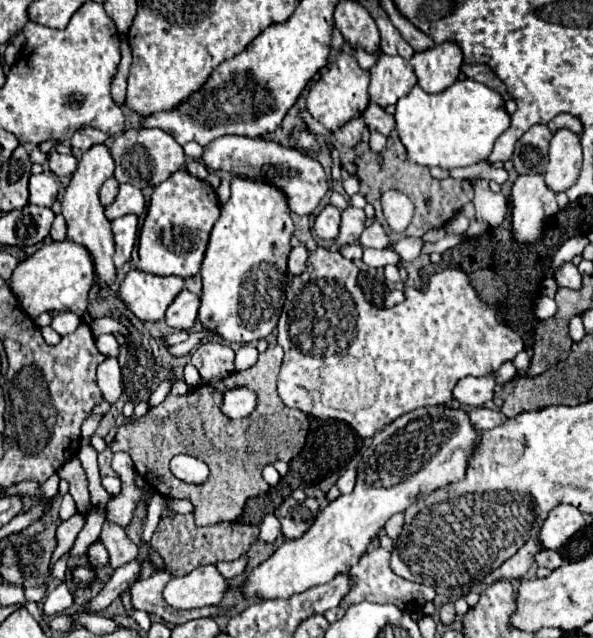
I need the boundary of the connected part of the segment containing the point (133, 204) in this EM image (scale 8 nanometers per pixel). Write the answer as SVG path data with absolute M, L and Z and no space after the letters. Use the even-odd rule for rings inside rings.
M121 184L117 198L113 200L113 204L109 204L109 208L105 208L105 216L109 220L115 220L125 214L139 216L143 210L145 210L145 200L141 190L131 184Z

